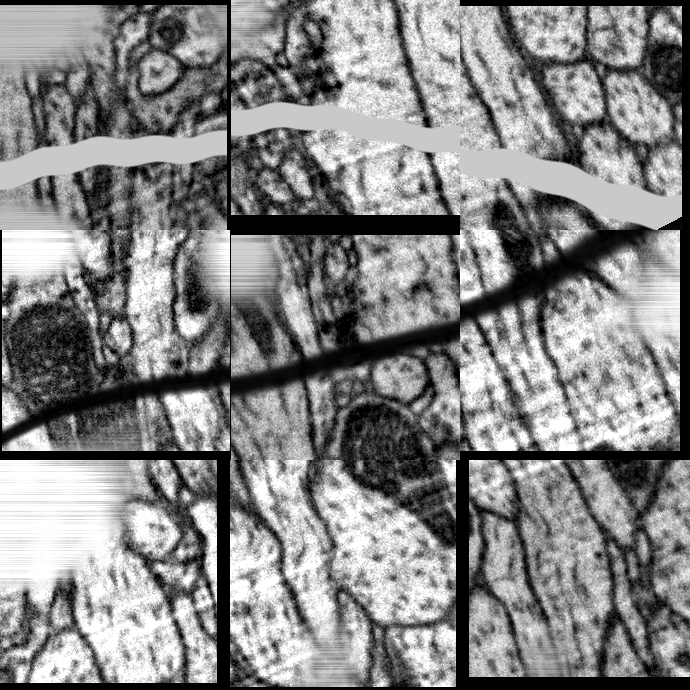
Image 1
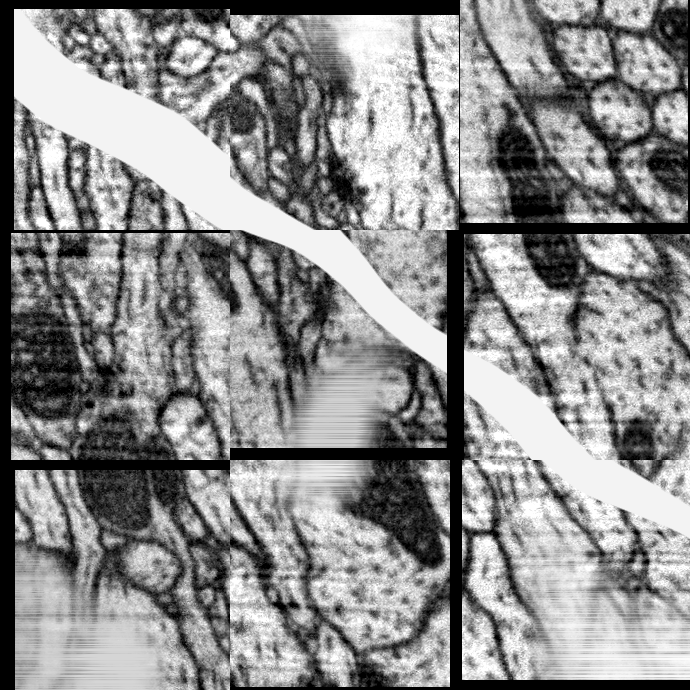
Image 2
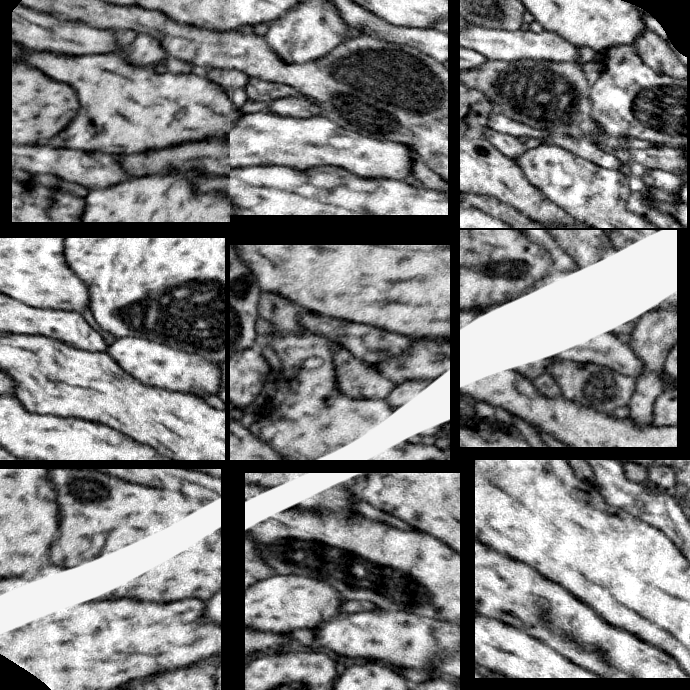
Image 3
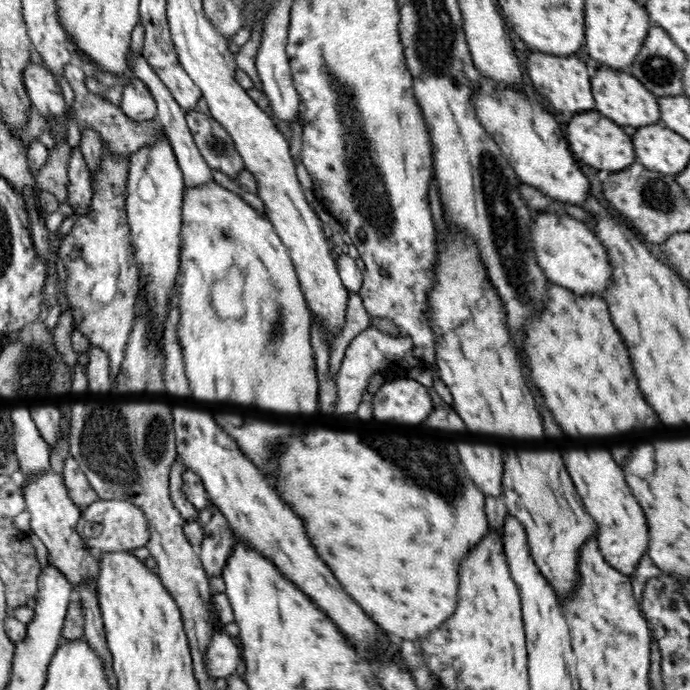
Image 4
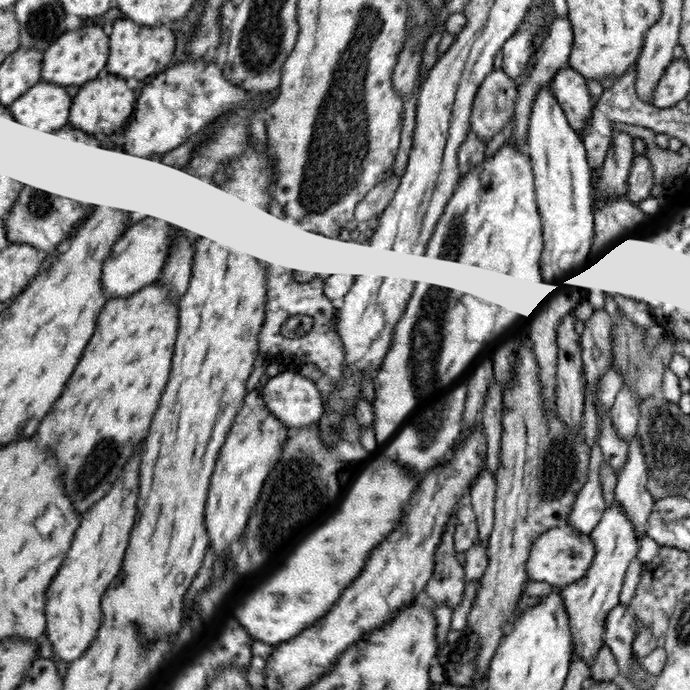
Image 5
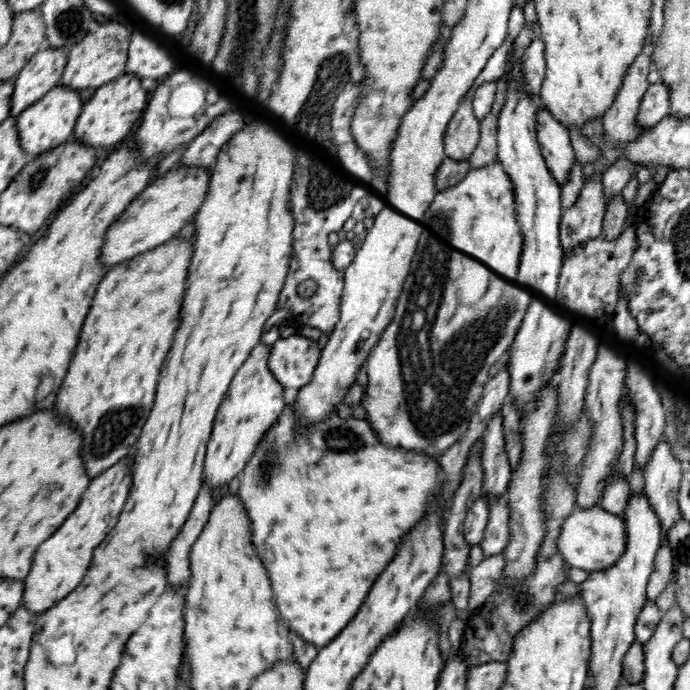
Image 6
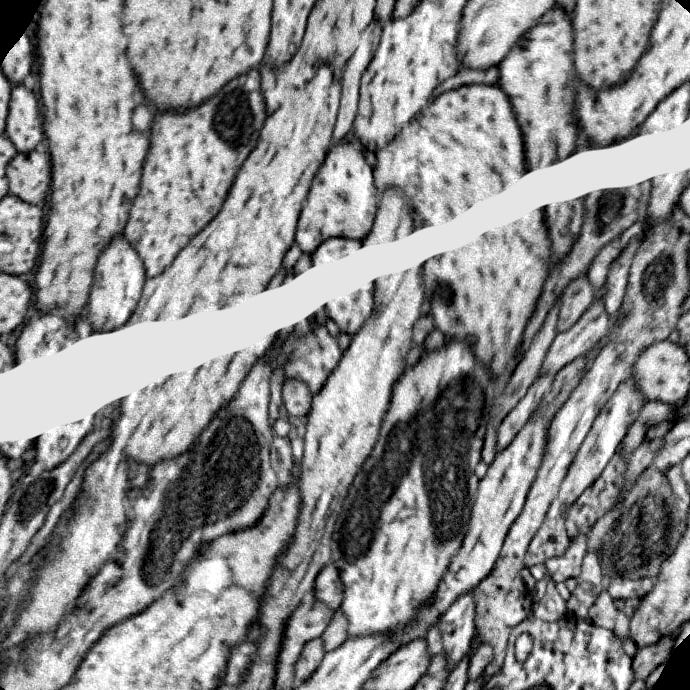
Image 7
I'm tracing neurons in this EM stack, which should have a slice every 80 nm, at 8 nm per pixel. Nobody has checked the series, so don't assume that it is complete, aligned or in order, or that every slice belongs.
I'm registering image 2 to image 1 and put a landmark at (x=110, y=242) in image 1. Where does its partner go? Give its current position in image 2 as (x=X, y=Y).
(x=94, y=246)

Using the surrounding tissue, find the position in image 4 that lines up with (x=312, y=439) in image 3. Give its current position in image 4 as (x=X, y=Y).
(x=411, y=318)

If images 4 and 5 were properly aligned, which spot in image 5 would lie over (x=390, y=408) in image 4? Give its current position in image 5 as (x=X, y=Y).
(x=301, y=404)

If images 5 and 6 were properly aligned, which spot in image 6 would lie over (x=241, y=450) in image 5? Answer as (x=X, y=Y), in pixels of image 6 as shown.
(x=234, y=412)

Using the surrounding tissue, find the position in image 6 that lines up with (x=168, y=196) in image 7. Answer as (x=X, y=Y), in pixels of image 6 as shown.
(x=128, y=315)

